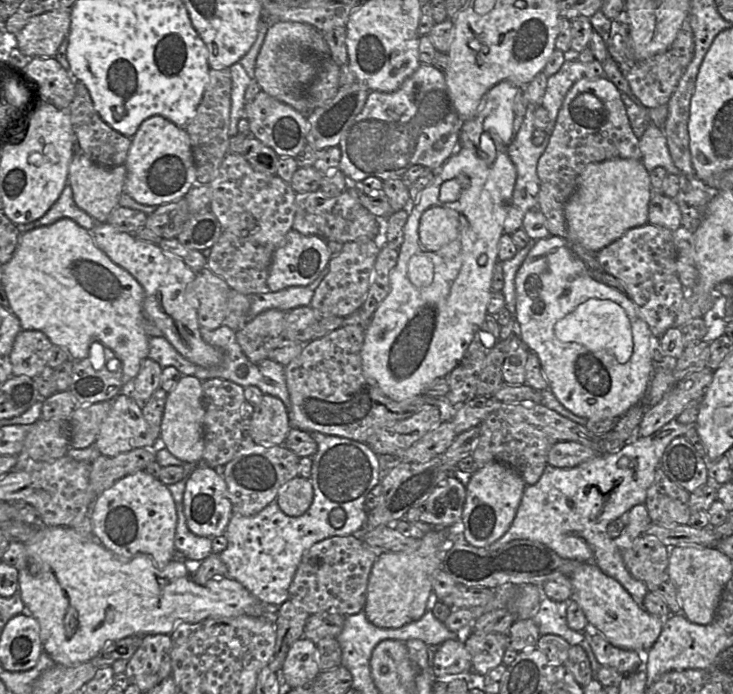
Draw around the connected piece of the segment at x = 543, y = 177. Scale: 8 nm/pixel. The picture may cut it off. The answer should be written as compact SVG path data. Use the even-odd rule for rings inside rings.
M583 77L568 91L555 127L550 133L549 143L537 165L540 180L538 207L547 219L550 235L563 238L572 247L573 241L570 238L564 210L568 199L577 188L578 178L588 164L615 158L642 160L639 139L633 132L618 88L606 77L598 79Z

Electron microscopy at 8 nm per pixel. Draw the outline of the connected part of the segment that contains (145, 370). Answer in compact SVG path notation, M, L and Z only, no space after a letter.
M144 359L138 375L126 378L122 394L131 396L139 405L143 405L160 388L162 369L163 367L153 359Z

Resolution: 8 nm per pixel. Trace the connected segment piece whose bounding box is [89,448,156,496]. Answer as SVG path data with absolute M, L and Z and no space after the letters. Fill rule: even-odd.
M136 448L115 457L99 455L90 462L89 484L96 496L124 476L145 470L155 460L153 448Z

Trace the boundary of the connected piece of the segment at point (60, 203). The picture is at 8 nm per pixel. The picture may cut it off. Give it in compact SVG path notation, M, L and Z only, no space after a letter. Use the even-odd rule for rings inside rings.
M67 184L53 206L40 219L19 225L19 232L21 234L26 233L33 229L53 224L62 218L69 218L88 231L91 231L97 223L92 217L77 207L73 200L72 189Z

